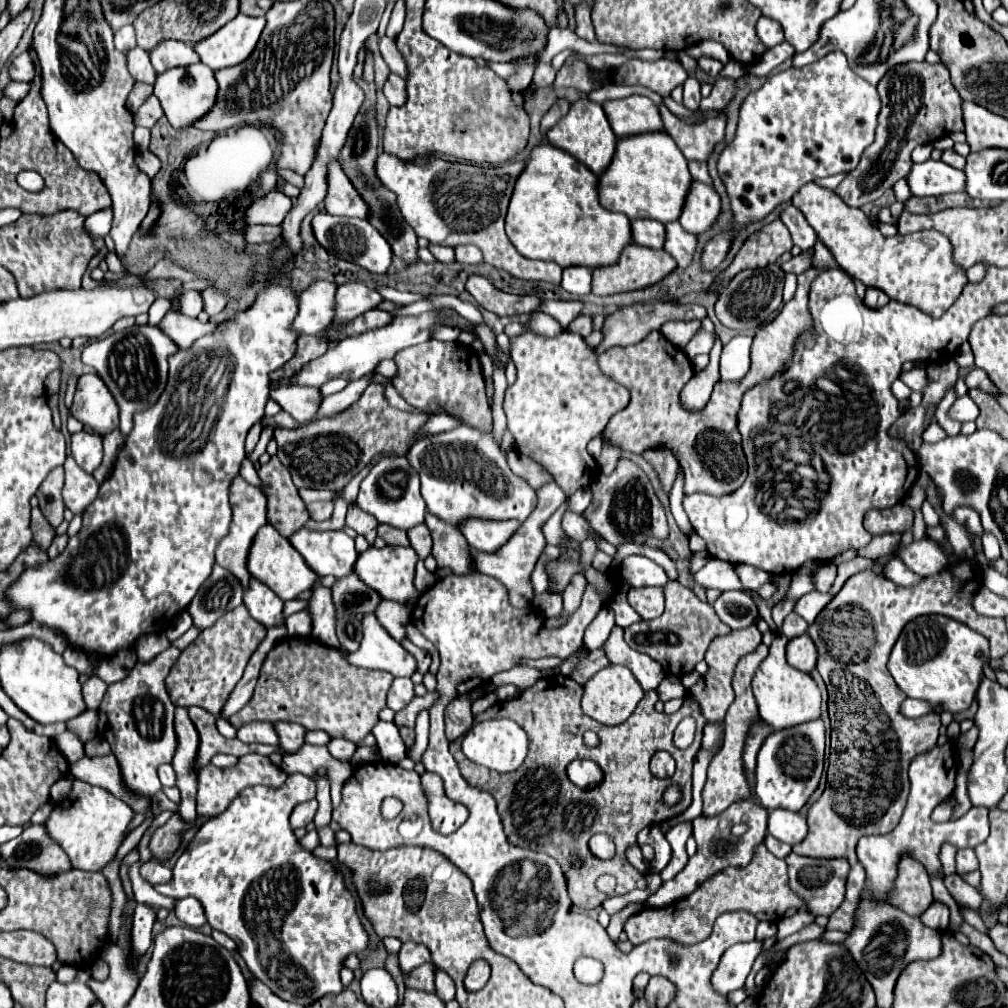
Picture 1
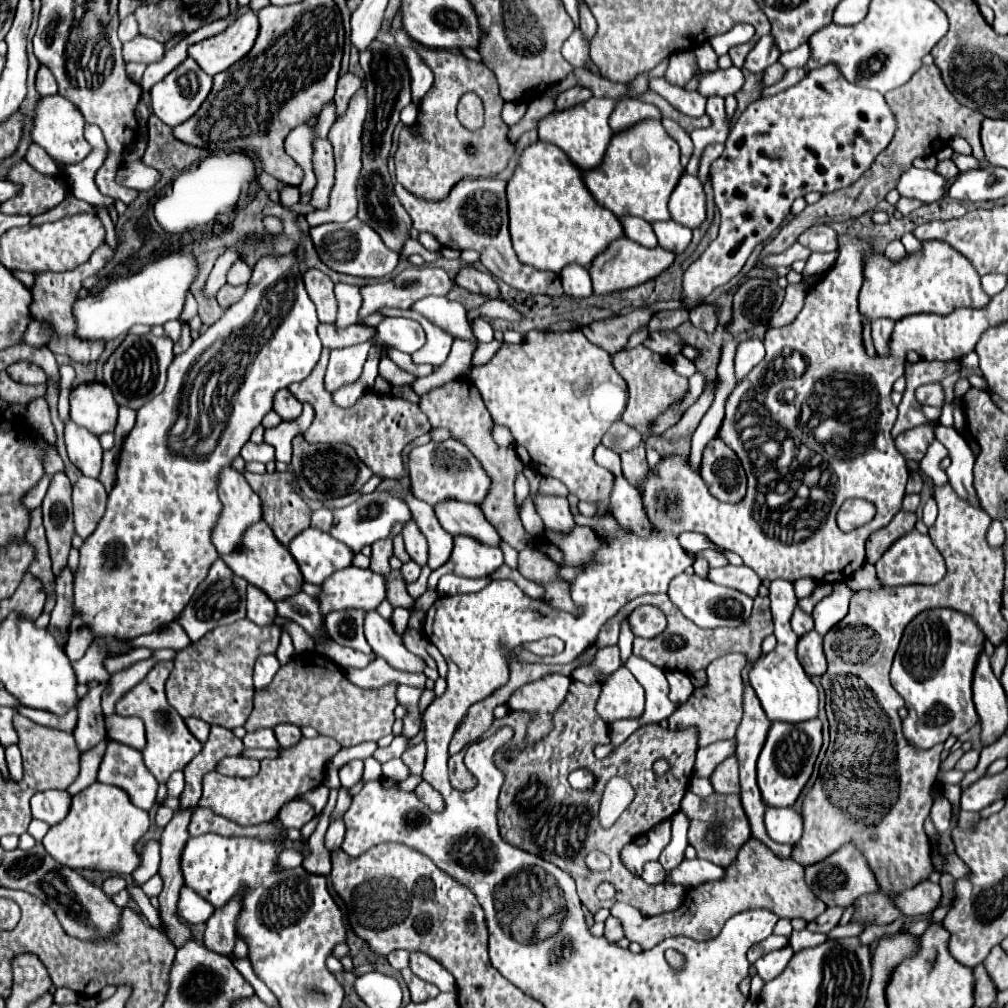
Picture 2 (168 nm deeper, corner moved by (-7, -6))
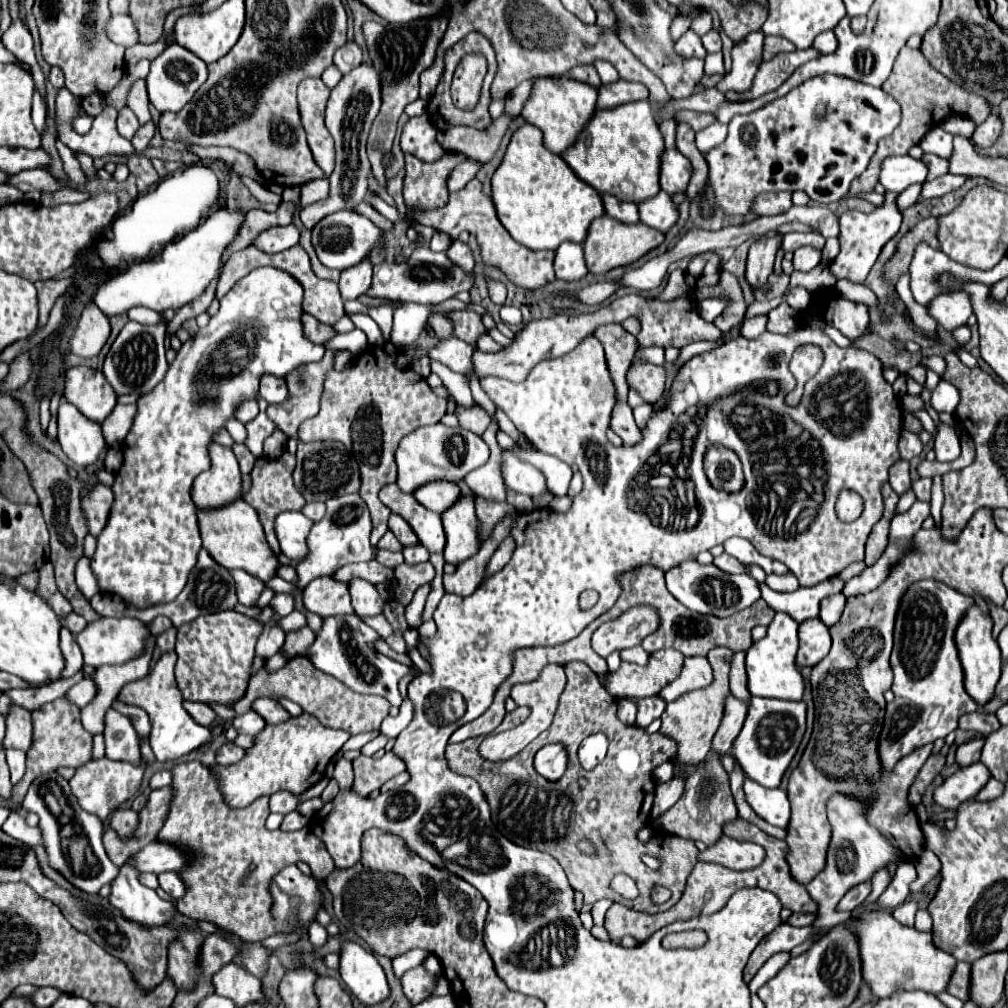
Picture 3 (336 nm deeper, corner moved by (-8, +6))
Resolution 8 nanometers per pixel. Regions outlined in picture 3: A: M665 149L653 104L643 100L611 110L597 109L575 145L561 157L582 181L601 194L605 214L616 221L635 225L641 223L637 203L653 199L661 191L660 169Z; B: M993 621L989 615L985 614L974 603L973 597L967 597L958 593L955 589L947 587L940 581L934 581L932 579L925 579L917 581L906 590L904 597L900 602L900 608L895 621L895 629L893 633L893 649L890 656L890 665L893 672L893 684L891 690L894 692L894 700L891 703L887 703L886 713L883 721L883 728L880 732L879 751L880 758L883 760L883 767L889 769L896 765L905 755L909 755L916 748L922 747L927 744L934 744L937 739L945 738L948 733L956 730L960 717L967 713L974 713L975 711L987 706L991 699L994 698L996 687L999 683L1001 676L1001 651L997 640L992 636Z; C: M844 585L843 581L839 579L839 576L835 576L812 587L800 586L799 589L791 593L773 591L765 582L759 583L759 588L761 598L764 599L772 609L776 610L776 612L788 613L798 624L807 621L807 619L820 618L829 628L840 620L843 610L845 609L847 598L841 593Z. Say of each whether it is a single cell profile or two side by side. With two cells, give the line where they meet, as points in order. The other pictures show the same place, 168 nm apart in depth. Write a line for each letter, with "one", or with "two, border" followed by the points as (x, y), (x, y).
A: two, border (601, 194), (611, 194), (620, 199), (636, 203)
B: two, border (975, 604), (956, 625), (954, 640), (963, 672), (963, 686), (980, 708)
C: two, border (840, 592), (829, 594), (819, 603), (819, 617)

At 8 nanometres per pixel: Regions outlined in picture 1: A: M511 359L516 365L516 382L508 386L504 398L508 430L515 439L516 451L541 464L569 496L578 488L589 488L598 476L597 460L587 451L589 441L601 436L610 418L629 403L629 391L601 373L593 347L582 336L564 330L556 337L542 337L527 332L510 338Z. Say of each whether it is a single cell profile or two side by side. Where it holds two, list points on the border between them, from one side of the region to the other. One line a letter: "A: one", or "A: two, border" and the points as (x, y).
A: one

